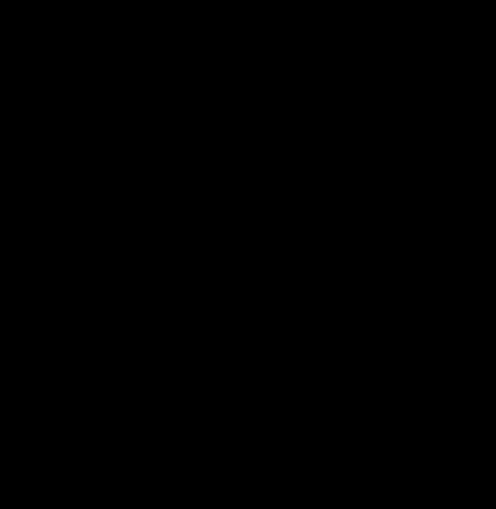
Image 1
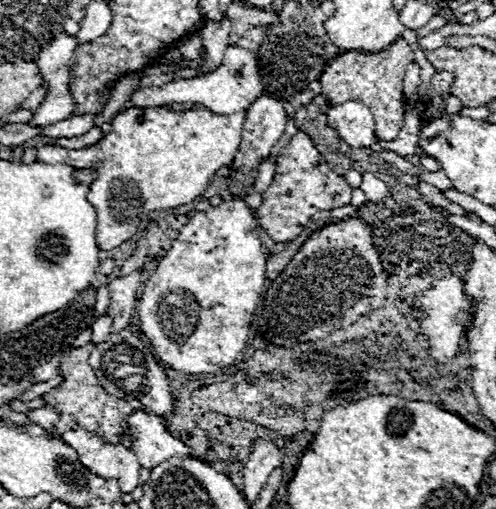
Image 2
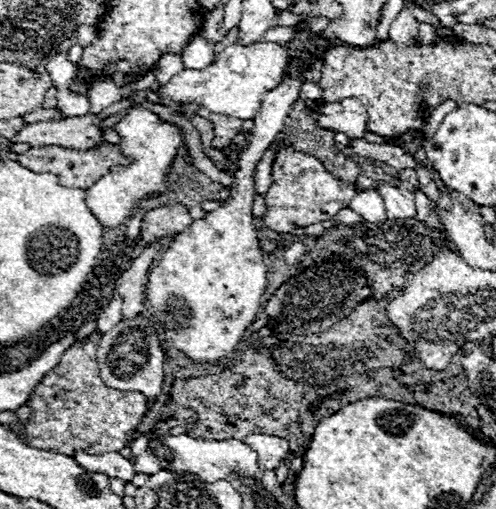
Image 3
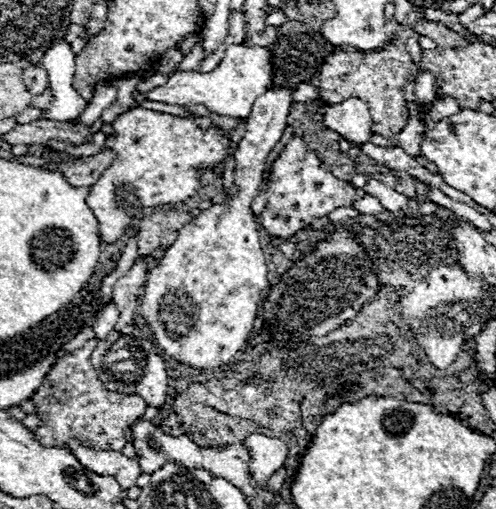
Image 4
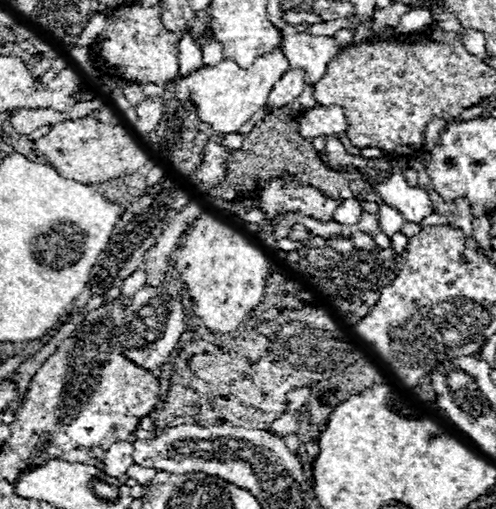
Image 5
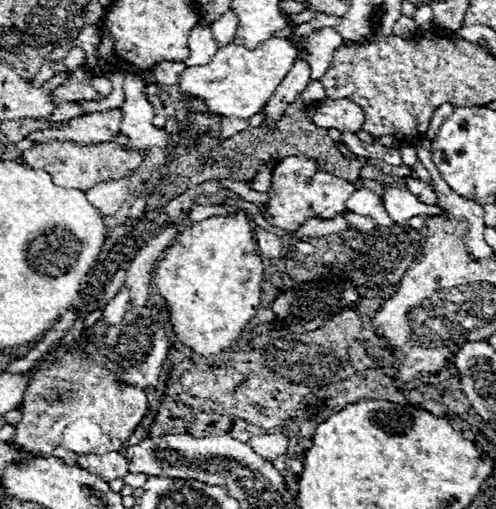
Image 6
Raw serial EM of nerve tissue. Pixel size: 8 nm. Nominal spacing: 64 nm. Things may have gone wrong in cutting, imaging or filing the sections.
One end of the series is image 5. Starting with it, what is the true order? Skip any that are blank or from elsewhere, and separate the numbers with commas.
5, 6, 3, 4, 2

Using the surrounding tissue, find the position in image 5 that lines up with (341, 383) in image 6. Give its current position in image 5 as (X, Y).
(357, 365)

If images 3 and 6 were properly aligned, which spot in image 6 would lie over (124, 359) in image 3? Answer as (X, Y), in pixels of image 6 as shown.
(124, 359)

